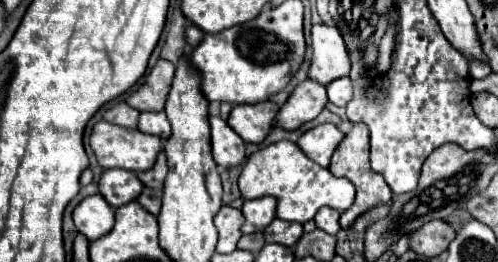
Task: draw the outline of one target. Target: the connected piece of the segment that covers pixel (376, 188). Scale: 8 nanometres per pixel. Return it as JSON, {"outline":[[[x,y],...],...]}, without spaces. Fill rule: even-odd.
{"outline":[[[355,123],[351,127],[351,131],[343,137],[341,145],[337,145],[333,157],[331,157],[331,165],[329,165],[329,171],[335,175],[335,177],[345,177],[349,179],[353,185],[355,185],[355,201],[349,209],[345,209],[341,213],[341,219],[339,219],[339,225],[341,229],[347,229],[351,227],[351,223],[367,209],[375,207],[375,205],[381,205],[381,203],[391,203],[393,199],[393,191],[389,189],[389,185],[385,183],[385,179],[381,179],[381,175],[377,175],[371,165],[369,165],[369,129],[363,125],[363,123]]]}

